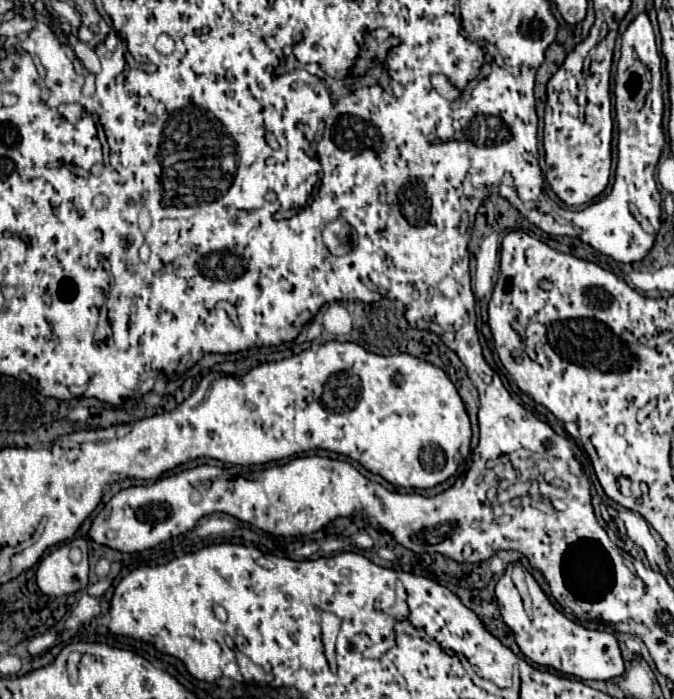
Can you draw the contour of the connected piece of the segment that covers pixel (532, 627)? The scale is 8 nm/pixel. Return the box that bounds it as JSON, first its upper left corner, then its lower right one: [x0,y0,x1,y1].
[496,567,624,681]

